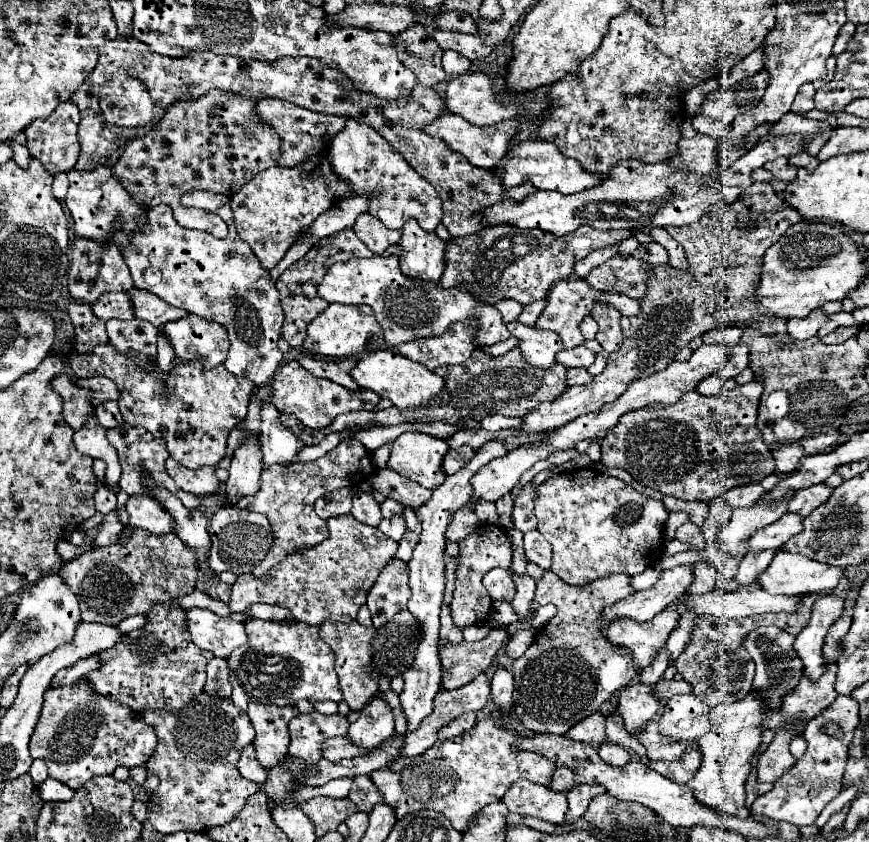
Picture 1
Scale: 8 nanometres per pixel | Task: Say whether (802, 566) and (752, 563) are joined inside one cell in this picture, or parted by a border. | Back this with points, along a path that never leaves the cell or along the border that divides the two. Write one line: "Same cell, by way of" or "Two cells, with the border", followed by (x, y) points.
Two cells, with the border (755, 582), (755, 576), (758, 576), (760, 573), (762, 573), (763, 570), (766, 570), (766, 567), (772, 562), (774, 555), (777, 553), (777, 550)

